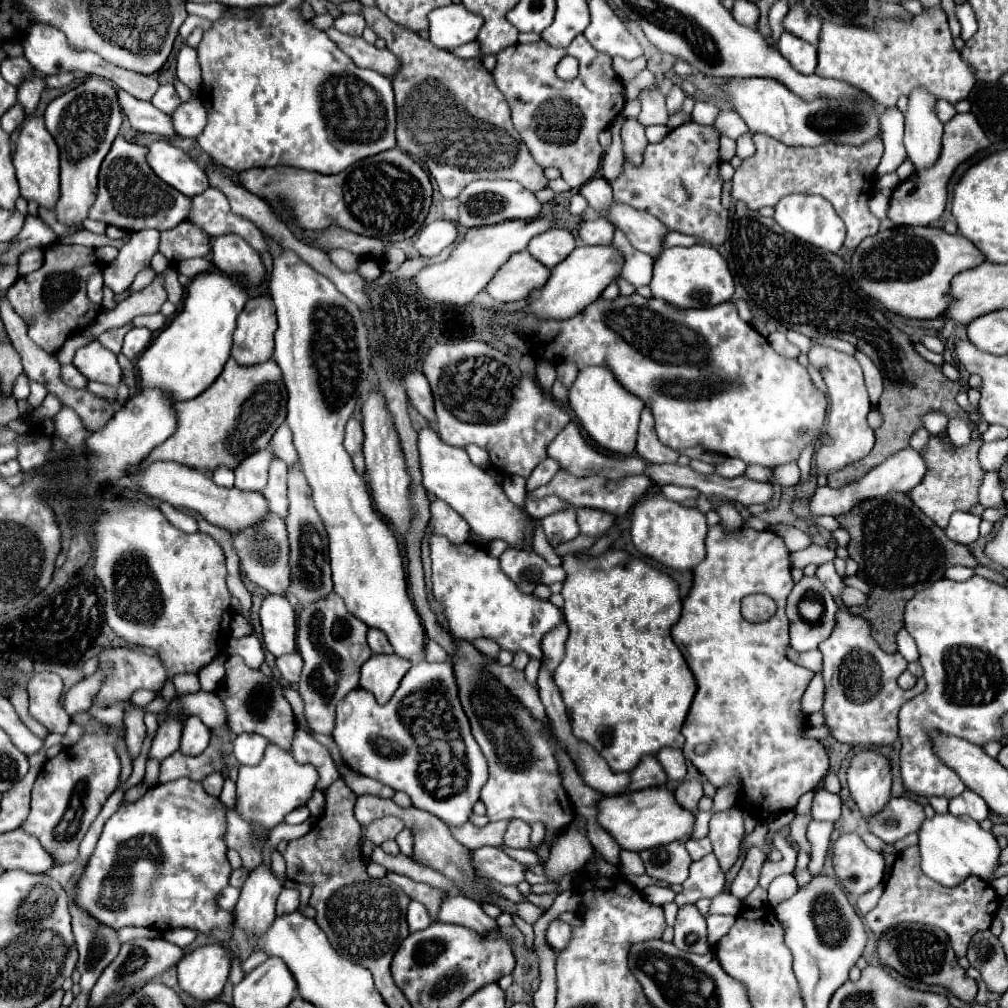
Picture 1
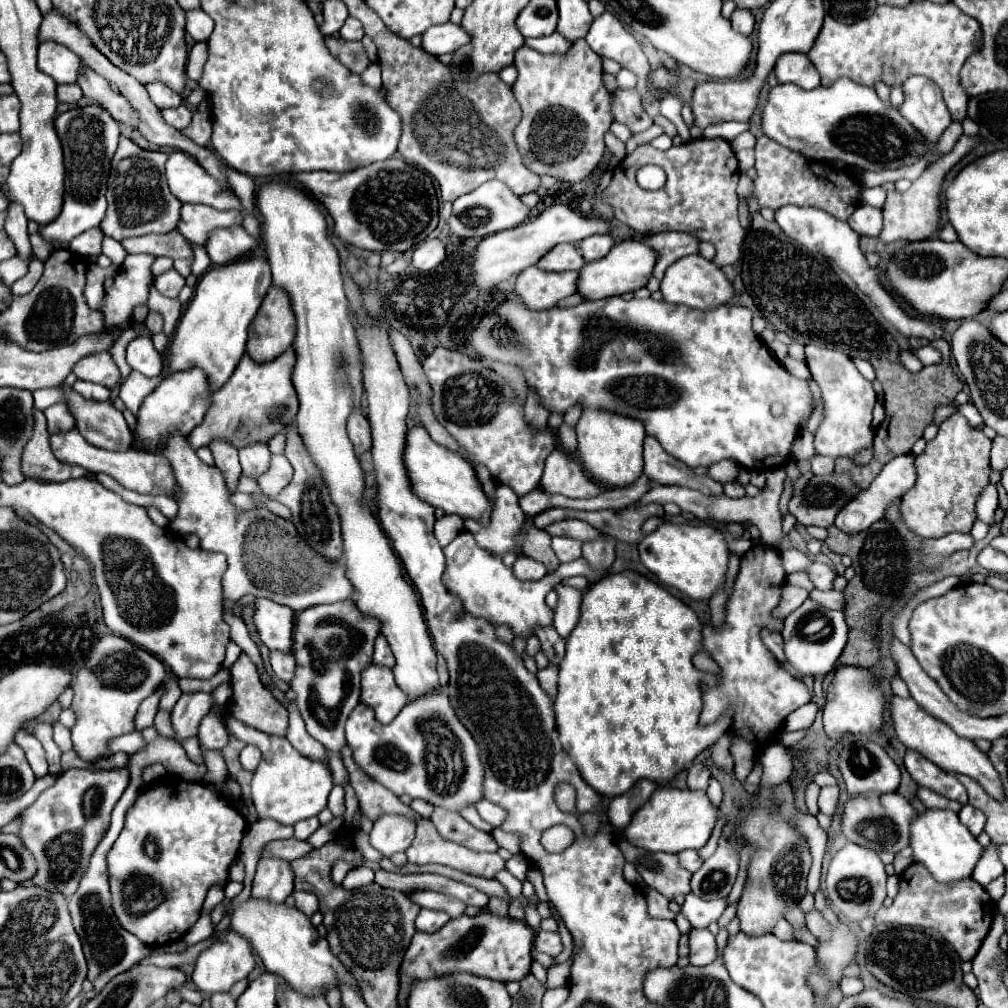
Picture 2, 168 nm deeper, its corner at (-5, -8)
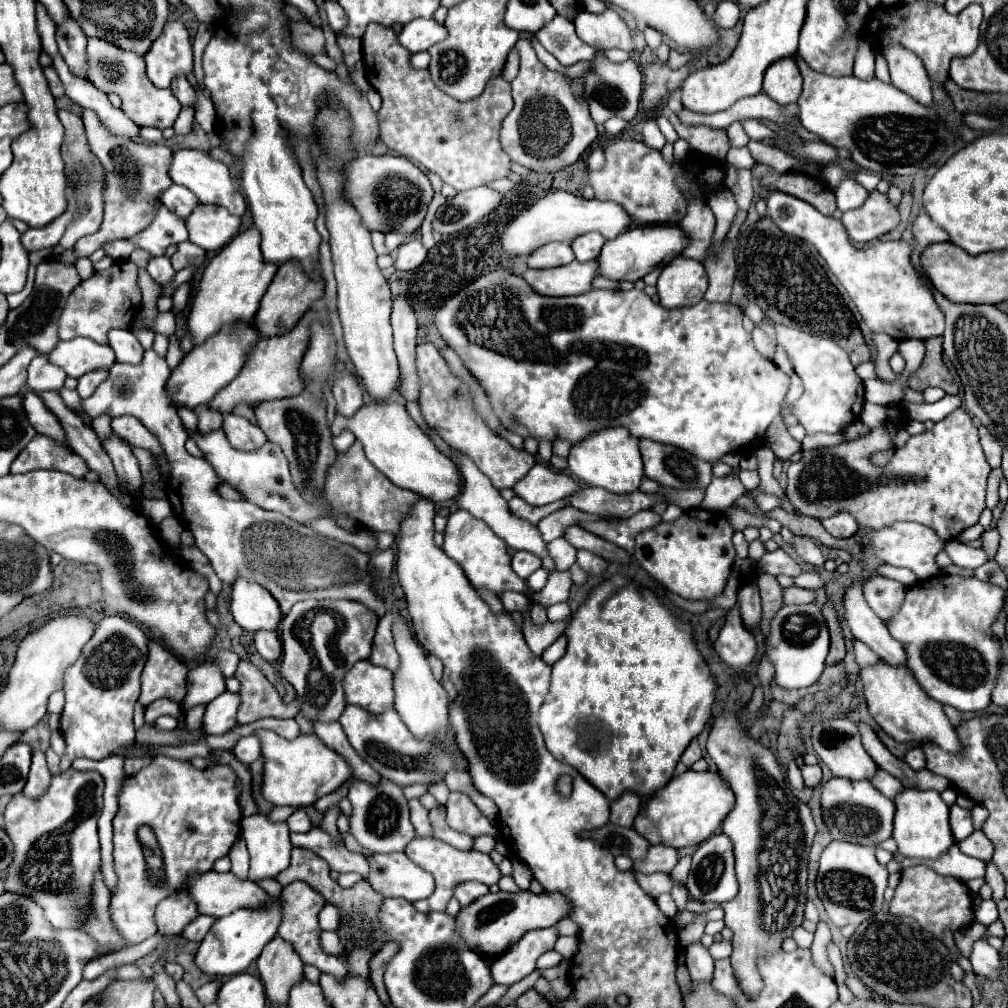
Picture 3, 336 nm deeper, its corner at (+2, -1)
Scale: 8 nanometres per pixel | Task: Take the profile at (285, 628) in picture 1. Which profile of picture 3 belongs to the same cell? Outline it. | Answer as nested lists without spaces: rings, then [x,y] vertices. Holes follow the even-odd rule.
[[[236,580],[232,584],[232,616],[248,632],[278,630],[282,612],[274,596],[260,584]]]

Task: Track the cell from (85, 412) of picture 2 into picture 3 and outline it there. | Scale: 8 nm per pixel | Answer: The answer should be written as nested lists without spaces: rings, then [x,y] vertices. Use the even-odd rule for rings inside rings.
[[[112,432],[110,436],[106,436],[102,440],[102,448],[106,450],[106,454],[110,456],[110,460],[114,462],[114,470],[120,478],[124,478],[130,484],[130,492],[132,496],[138,496],[142,478],[140,478],[140,466],[136,456],[130,450],[130,444],[116,432]]]

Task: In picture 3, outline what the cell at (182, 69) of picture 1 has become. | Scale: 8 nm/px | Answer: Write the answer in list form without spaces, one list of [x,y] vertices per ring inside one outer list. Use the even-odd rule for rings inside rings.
[[[184,106],[182,112],[180,112],[180,116],[178,116],[178,120],[176,120],[176,124],[174,124],[176,134],[186,134],[186,132],[190,132],[192,120],[194,120],[194,108],[192,108],[192,106]]]

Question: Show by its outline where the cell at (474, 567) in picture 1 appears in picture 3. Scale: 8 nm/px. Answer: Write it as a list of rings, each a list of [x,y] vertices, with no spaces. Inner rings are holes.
[[[458,510],[450,514],[446,530],[444,530],[444,546],[442,550],[460,564],[466,578],[476,590],[490,590],[496,596],[504,594],[506,590],[518,590],[522,594],[528,592],[526,580],[516,576],[516,572],[510,566],[510,556],[506,552],[506,544],[482,522],[476,520],[472,514]]]

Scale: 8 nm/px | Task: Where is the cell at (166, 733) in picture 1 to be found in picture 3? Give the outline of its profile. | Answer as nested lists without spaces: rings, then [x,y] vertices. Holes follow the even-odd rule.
[[[202,662],[188,672],[182,708],[188,712],[194,706],[210,704],[212,698],[220,696],[224,690],[224,676],[218,672],[218,668],[212,662]]]

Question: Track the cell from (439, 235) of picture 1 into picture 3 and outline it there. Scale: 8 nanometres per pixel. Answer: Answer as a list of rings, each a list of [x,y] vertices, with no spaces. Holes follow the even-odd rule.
[[[412,238],[410,242],[406,242],[398,248],[396,268],[398,270],[414,270],[416,266],[420,266],[424,262],[426,254],[428,254],[428,250],[424,248],[424,244],[418,238]]]

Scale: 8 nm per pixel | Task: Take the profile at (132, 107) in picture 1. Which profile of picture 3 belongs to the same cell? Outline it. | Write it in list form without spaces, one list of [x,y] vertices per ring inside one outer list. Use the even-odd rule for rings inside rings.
[[[68,20],[64,22],[58,30],[56,30],[56,42],[58,42],[58,50],[64,58],[64,62],[68,64],[70,72],[78,78],[88,80],[88,54],[86,54],[86,36],[80,30],[80,26],[76,24],[76,20]]]

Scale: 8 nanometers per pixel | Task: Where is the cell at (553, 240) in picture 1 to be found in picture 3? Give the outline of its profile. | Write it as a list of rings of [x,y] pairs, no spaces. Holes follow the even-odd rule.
[[[552,242],[528,256],[528,268],[554,268],[574,260],[574,252],[566,242]]]

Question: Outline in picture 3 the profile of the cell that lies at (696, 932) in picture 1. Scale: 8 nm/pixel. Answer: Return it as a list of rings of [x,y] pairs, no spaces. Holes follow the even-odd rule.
[[[692,942],[686,946],[686,966],[690,970],[692,980],[700,982],[712,978],[714,960],[702,942]]]

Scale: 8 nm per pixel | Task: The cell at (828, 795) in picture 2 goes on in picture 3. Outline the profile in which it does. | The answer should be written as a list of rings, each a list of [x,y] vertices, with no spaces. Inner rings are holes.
[[[802,766],[802,776],[808,788],[816,788],[822,782],[822,770],[820,766]]]

